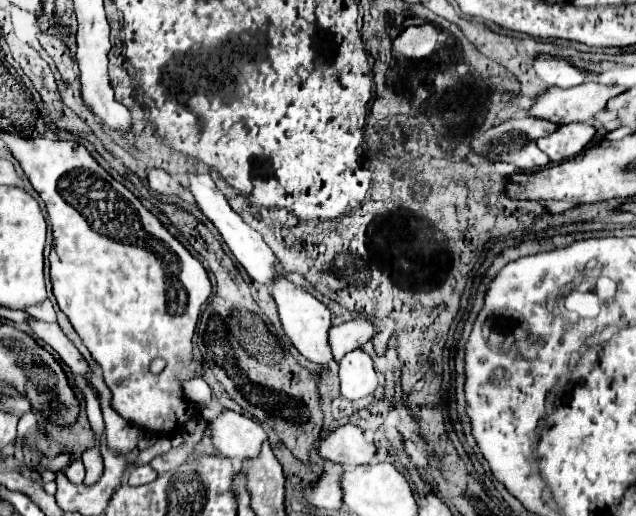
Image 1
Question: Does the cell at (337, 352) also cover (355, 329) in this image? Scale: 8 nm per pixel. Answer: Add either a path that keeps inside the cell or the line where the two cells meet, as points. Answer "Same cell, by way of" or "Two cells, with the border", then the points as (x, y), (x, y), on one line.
Same cell, by way of (346, 341)

